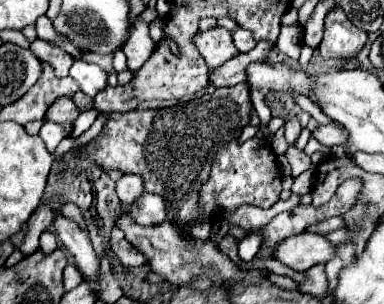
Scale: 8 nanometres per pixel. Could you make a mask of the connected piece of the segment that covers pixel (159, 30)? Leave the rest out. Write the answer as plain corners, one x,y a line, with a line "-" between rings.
157,17
153,23
149,23
149,33
151,33
151,39
153,39
155,45
161,43
163,39
167,39
167,35
165,35
165,21
161,17

